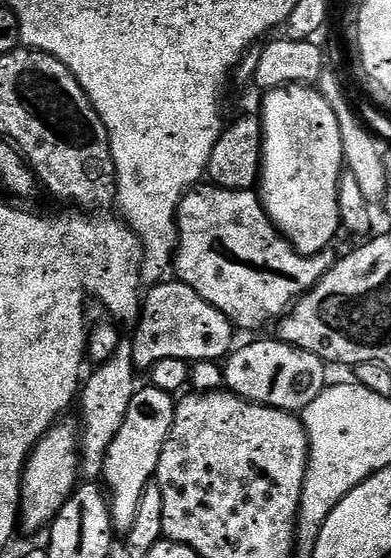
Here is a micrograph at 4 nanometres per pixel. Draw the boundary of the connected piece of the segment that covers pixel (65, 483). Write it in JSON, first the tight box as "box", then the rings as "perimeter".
{"box":[19,421,81,532],"perimeter":[[[58,421],[48,433],[37,443],[36,449],[29,454],[25,462],[25,471],[21,474],[21,506],[19,508],[19,527],[25,531],[44,532],[52,523],[54,517],[63,509],[63,505],[73,494],[79,483],[79,468],[81,466],[81,452],[79,450],[79,431],[66,421]]]}

